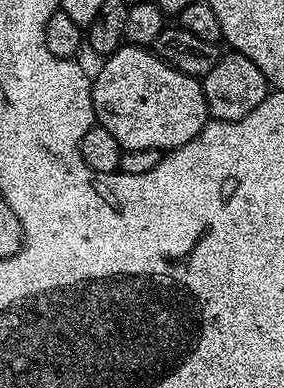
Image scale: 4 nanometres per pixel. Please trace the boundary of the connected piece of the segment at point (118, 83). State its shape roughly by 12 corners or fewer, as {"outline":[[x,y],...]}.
{"outline":[[123,43],[90,89],[124,150],[179,148],[208,123],[201,79]]}

